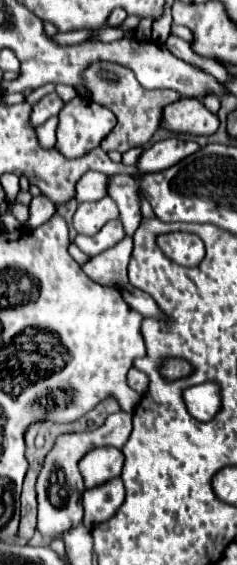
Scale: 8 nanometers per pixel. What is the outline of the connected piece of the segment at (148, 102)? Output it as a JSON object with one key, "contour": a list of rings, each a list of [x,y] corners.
{"contour":[[[117,65],[117,75],[119,75],[119,81],[113,83],[113,85],[107,85],[105,81],[99,81],[97,79],[97,85],[87,85],[87,89],[91,91],[91,99],[95,103],[101,103],[105,107],[109,107],[111,111],[115,111],[117,115],[117,125],[115,129],[111,131],[111,135],[107,135],[107,139],[103,139],[101,143],[101,149],[103,151],[119,151],[119,153],[125,153],[133,147],[139,147],[139,145],[145,145],[151,135],[155,133],[155,129],[159,127],[159,119],[161,119],[161,111],[165,105],[169,103],[175,103],[181,99],[179,93],[175,91],[169,91],[169,89],[155,89],[155,91],[149,91],[145,87],[139,85],[139,81],[135,79],[135,75],[131,73],[131,69],[123,67],[123,65]]]}

